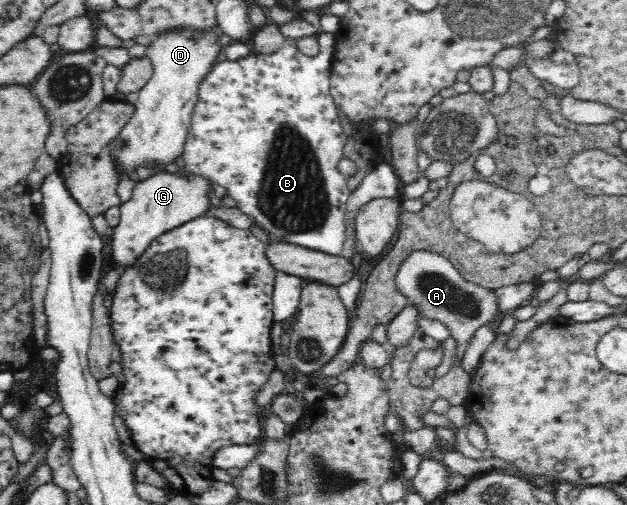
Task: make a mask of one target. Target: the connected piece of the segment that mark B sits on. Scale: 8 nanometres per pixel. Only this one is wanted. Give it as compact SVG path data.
M325 32L321 38L320 52L317 56L307 56L303 54L296 44L284 44L273 54L263 54L258 51L251 52L246 57L231 61L217 62L213 70L201 80L199 84L199 100L195 104L191 122L189 125L187 140L185 140L183 158L185 164L181 169L178 166L168 166L167 172L178 172L182 176L203 176L209 181L219 184L226 189L228 196L237 202L237 207L247 216L250 216L255 224L260 226L272 240L285 241L288 243L304 246L311 250L318 250L322 253L339 255L345 242L345 222L346 200L351 194L347 187L347 180L339 171L337 164L344 158L344 148L346 136L341 126L339 118L339 106L330 95L330 76L335 52L335 38L333 33Z

